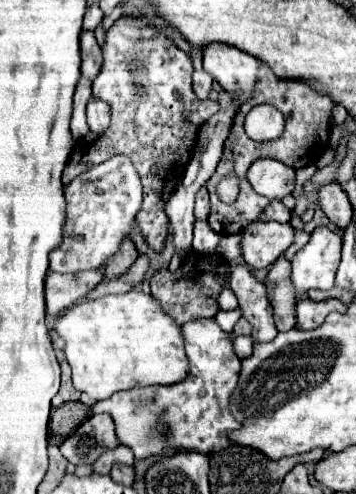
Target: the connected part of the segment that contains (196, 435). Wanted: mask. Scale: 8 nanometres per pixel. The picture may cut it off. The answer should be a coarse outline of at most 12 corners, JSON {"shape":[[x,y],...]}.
{"shape":[[213,319],[183,325],[185,381],[119,391],[113,417],[135,459],[217,453],[241,361]]}

